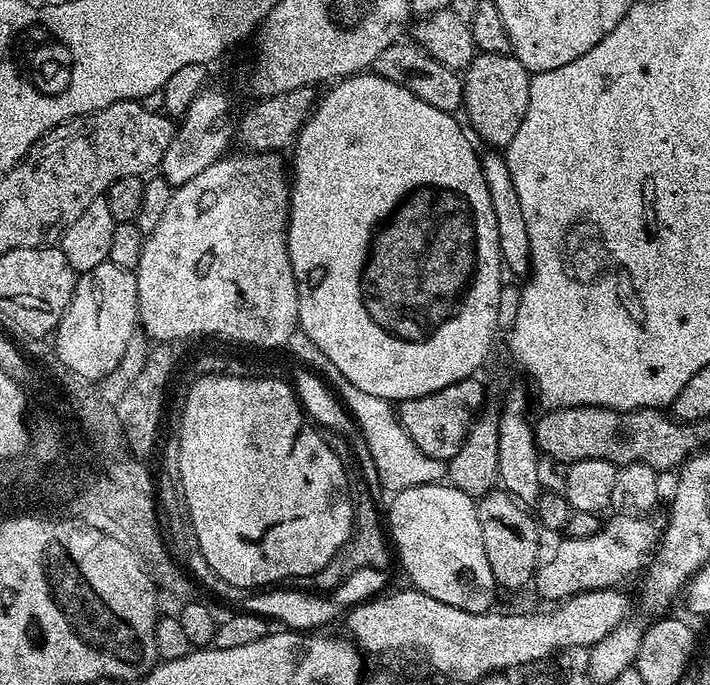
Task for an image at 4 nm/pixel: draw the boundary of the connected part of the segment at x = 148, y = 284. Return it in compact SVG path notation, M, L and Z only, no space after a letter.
M241 151L241 156L225 154L214 161L202 174L190 178L190 182L179 185L173 191L166 210L162 213L162 222L148 235L144 242L142 258L134 269L138 286L138 324L141 329L156 342L185 342L191 336L212 336L217 332L228 340L237 340L240 344L253 344L256 348L276 348L287 345L292 333L298 328L298 290L294 270L290 266L288 253L288 197L290 195L290 176L286 164L275 152Z

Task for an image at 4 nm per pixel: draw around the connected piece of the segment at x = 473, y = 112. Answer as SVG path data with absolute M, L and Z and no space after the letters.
M505 54L503 56L477 55L472 64L463 73L464 102L463 115L468 115L467 123L472 123L471 131L481 136L482 139L496 150L507 149L510 142L514 142L514 134L518 134L518 126L522 126L522 118L526 118L526 106L530 106L530 82L532 76L527 68L518 62L515 56Z

